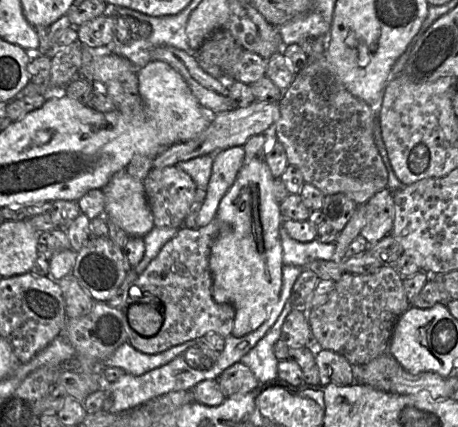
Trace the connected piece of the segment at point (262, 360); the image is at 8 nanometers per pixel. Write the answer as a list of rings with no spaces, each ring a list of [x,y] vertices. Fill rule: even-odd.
[[[289,299],[272,328],[240,360],[252,371],[259,384],[270,383],[277,379],[278,360],[274,355],[274,345],[280,339],[282,325],[293,307]]]

